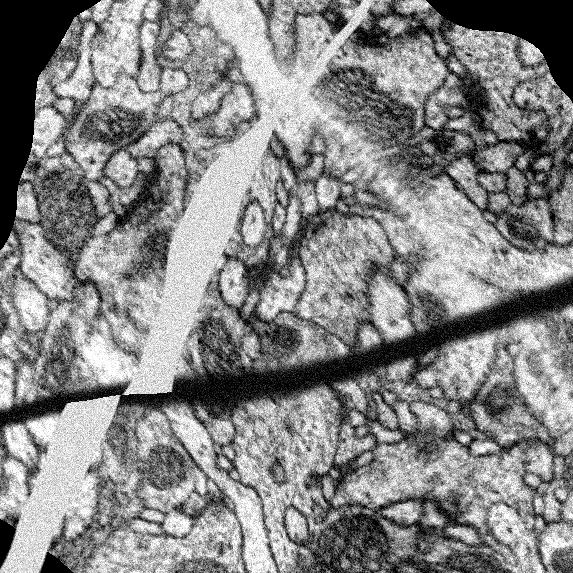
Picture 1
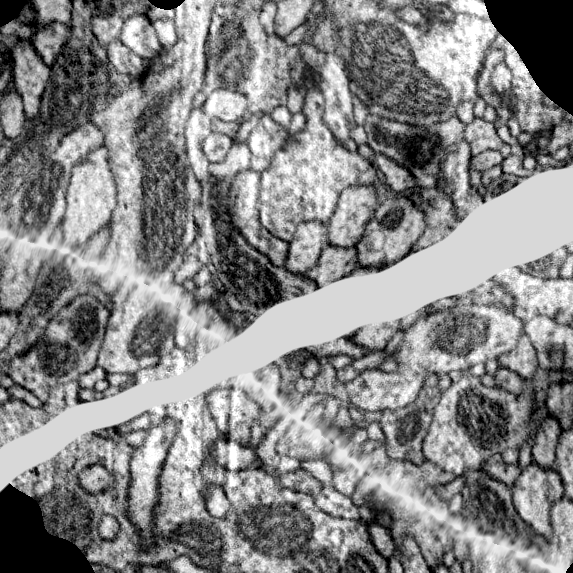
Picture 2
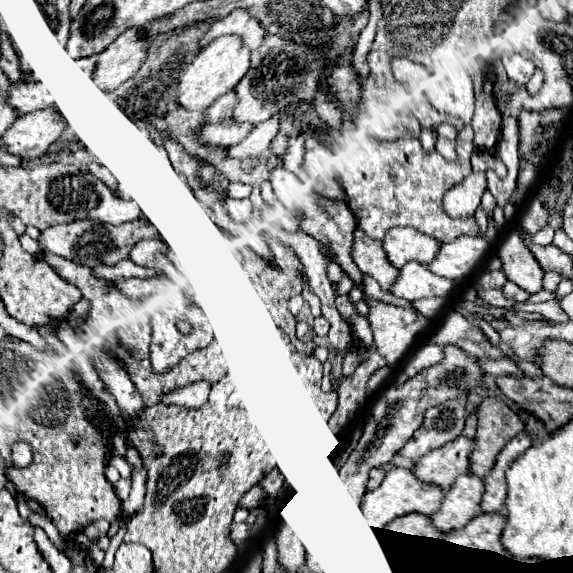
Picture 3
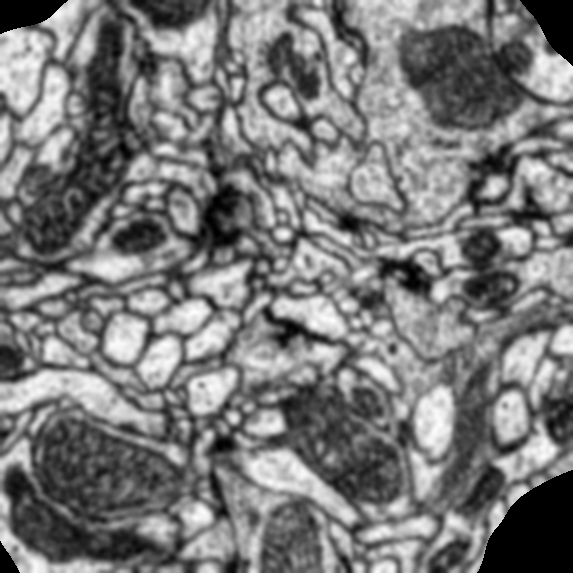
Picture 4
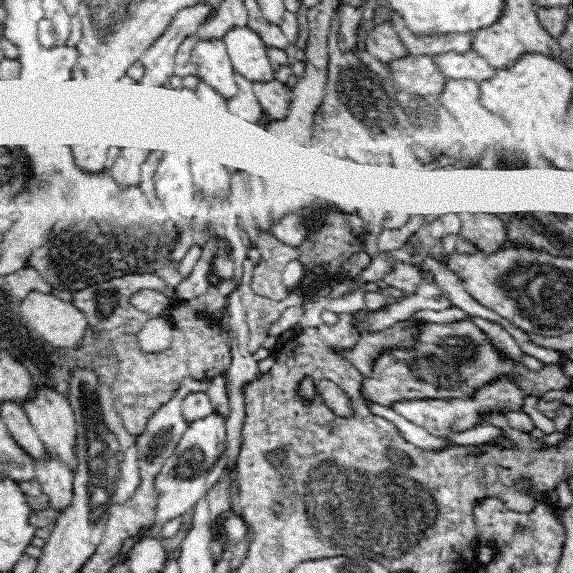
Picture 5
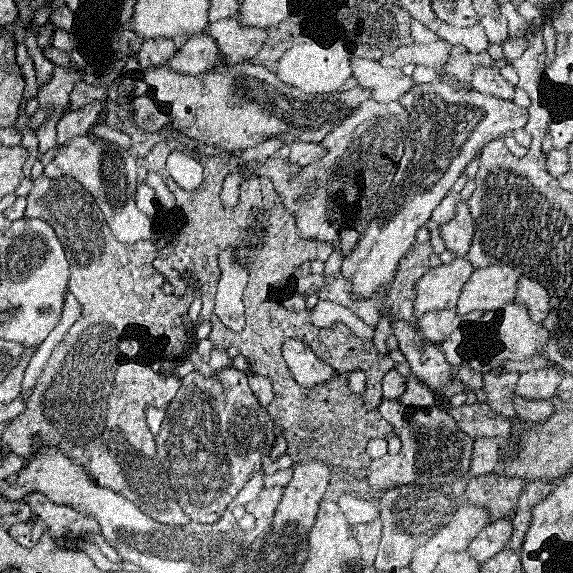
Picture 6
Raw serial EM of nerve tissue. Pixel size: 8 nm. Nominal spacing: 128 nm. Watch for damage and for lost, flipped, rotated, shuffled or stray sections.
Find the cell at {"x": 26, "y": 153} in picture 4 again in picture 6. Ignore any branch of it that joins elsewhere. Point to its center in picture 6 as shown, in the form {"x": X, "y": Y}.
{"x": 497, "y": 494}

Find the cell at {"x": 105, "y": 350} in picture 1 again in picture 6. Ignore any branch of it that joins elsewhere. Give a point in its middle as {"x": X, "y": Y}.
{"x": 318, "y": 69}

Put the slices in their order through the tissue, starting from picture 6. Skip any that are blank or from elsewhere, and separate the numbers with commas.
6, 5, 4, 3, 2, 1

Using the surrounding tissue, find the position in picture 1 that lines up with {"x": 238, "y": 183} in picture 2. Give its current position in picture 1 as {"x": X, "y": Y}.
{"x": 280, "y": 303}

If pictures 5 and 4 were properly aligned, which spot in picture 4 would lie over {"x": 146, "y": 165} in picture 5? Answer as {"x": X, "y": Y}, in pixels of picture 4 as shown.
{"x": 220, "y": 411}

